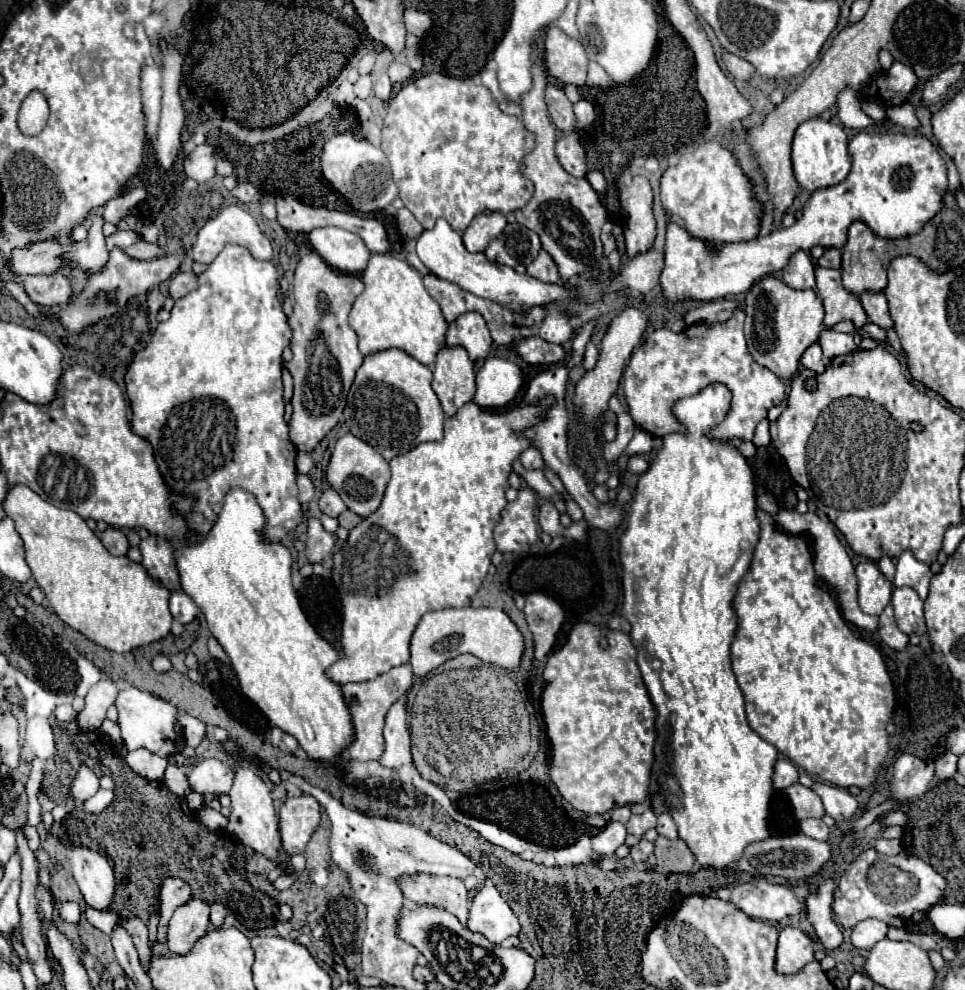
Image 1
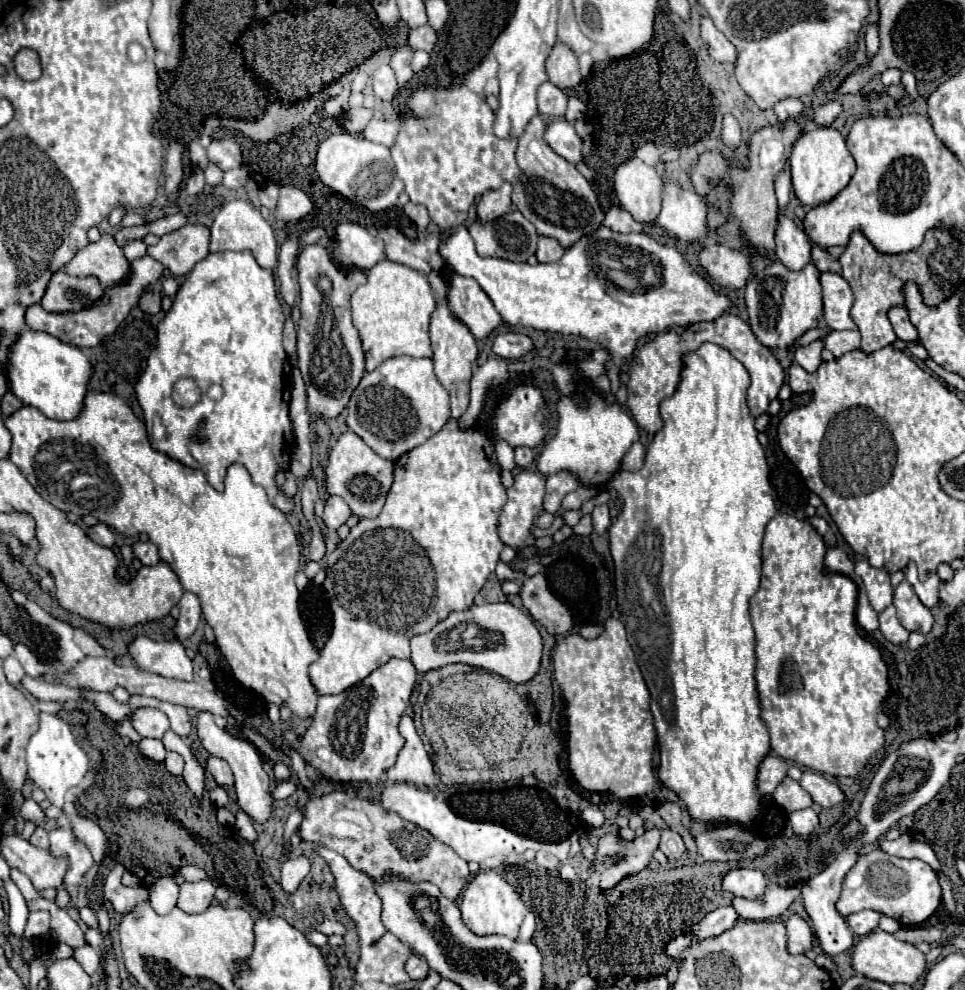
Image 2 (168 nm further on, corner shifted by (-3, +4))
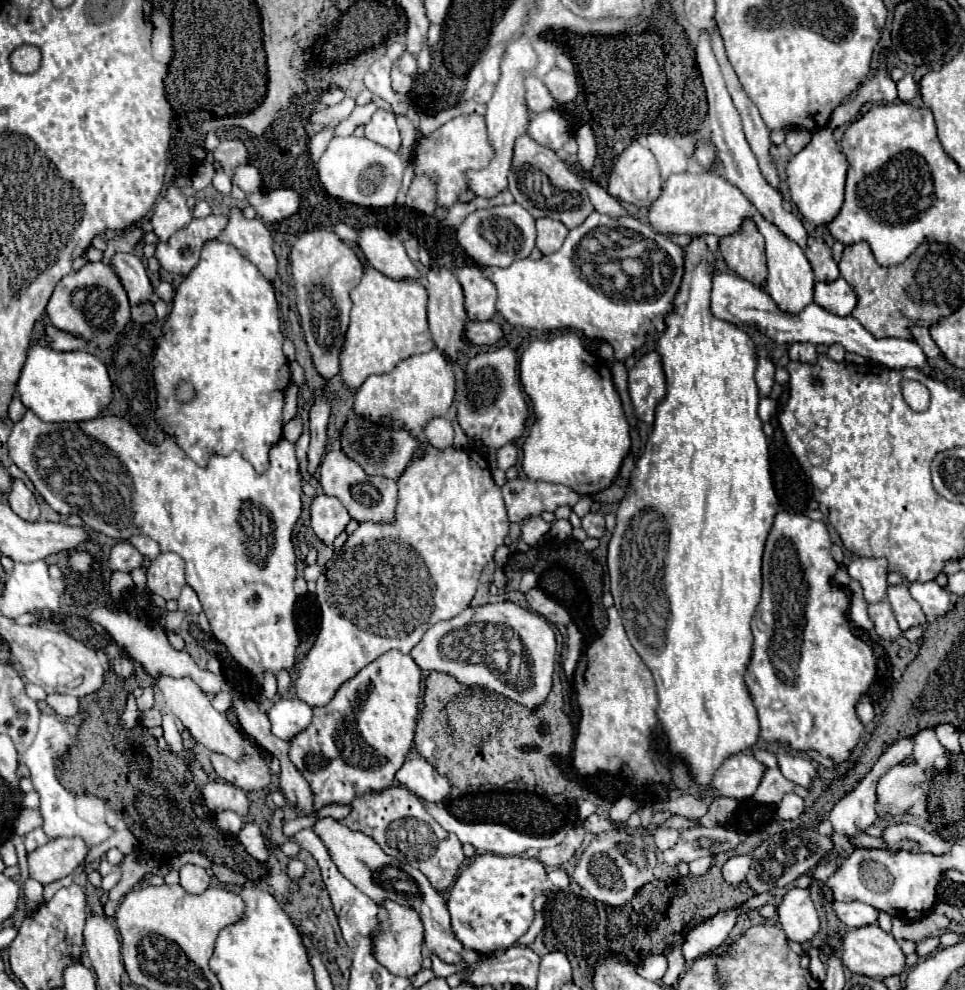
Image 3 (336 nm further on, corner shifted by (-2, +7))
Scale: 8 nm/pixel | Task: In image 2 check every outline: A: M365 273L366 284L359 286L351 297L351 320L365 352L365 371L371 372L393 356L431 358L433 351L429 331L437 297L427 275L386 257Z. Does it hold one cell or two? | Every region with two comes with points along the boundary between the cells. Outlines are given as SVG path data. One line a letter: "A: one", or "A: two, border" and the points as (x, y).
A: one

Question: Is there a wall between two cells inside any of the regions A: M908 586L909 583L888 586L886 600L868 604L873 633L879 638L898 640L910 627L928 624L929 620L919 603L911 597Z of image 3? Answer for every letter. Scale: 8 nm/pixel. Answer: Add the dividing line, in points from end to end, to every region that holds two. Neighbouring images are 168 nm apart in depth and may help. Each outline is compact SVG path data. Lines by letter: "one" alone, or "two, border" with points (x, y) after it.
A: two, border (886, 599), (895, 623), (902, 632)

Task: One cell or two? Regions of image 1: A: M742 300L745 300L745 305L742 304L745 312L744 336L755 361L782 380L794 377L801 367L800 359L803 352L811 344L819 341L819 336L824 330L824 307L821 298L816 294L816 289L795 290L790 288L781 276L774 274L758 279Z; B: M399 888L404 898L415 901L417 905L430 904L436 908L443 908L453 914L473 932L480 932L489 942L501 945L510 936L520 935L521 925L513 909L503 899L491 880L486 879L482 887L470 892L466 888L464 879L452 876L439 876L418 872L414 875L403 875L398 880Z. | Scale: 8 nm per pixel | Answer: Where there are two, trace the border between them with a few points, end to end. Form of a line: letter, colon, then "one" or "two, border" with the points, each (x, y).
A: one
B: two, border (471, 892), (468, 908), (466, 924)

